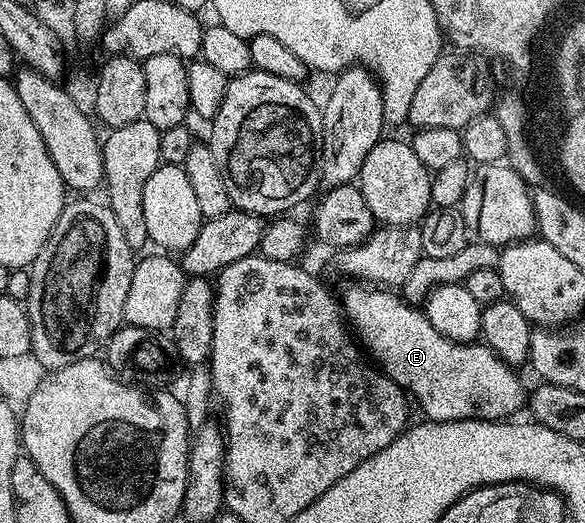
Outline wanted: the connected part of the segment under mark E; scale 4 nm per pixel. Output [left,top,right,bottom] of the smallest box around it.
[341,285,529,423]

